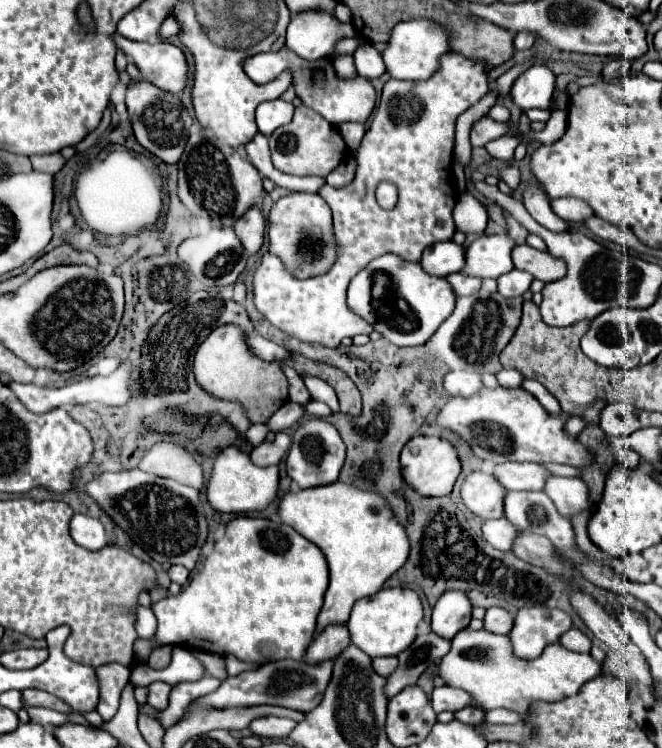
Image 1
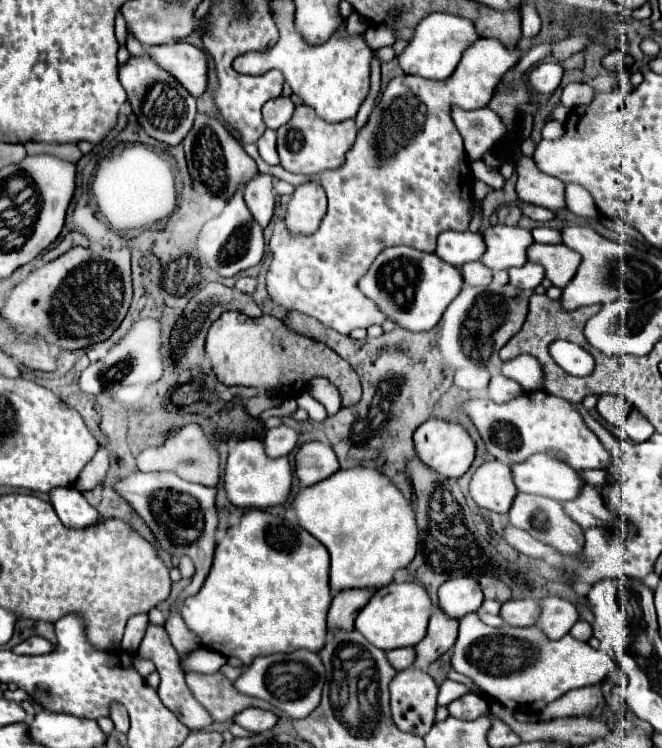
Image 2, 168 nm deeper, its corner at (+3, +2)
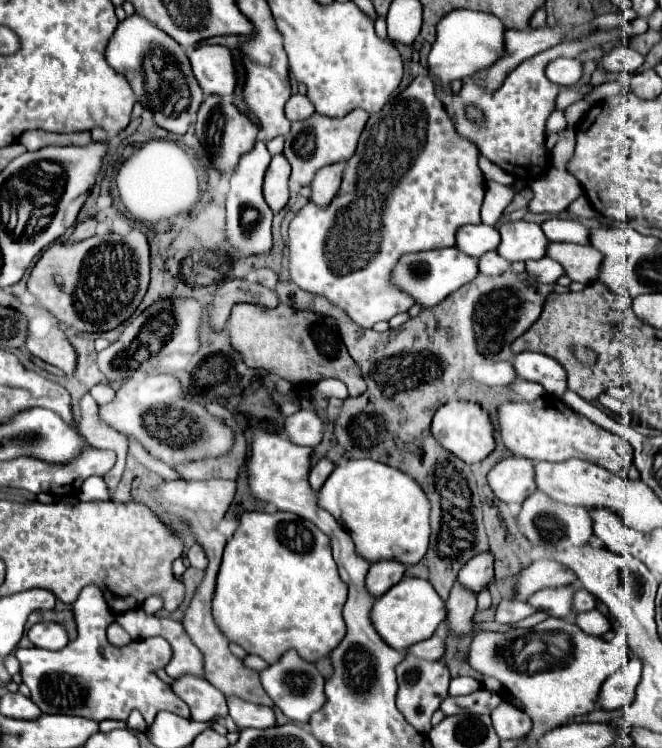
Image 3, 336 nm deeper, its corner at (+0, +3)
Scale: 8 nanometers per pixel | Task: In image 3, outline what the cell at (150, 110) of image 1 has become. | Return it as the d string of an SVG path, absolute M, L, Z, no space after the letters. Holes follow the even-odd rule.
M135 14L117 26L111 44L107 46L105 58L113 66L113 70L127 78L137 96L137 102L151 110L153 120L159 128L177 136L183 136L187 132L205 96L199 90L195 76L191 74L185 50L177 42L173 42L159 28L151 26L139 14Z

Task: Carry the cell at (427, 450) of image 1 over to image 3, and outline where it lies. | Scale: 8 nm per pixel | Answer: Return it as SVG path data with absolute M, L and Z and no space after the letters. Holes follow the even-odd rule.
M447 402L443 408L439 408L431 422L431 434L433 438L453 456L463 460L465 464L477 464L483 458L487 458L495 448L493 438L493 424L489 416L483 412L483 408L475 402Z

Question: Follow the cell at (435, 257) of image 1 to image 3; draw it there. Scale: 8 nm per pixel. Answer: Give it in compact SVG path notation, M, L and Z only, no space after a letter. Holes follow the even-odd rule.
M477 224L477 226L461 226L457 230L457 244L461 252L465 252L471 258L479 258L489 250L495 250L499 246L499 232L493 226Z

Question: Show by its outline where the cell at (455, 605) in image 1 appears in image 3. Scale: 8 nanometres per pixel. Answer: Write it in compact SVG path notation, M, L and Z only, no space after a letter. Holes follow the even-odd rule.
M491 552L479 554L479 558L471 558L471 562L467 562L467 566L463 566L457 574L457 582L473 594L483 592L491 580L493 580L493 554Z

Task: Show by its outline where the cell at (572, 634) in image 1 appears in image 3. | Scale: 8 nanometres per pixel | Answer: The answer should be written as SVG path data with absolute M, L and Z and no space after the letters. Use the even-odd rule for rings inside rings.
M589 610L587 614L579 614L579 616L575 618L575 624L577 624L585 634L593 634L593 636L603 636L603 634L611 628L609 620L607 620L603 614L599 614L597 610Z

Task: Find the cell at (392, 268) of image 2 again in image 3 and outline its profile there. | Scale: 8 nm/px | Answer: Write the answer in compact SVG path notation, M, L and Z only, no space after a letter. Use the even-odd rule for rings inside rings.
M439 248L439 250L425 250L415 254L403 254L395 268L391 270L391 284L411 296L415 304L421 304L423 308L433 308L439 302L447 298L447 294L453 294L461 286L469 284L477 276L477 260L467 258L467 254L459 252L457 248Z

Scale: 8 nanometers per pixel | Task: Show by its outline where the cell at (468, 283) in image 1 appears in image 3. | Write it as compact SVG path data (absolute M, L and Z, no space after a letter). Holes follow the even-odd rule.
M493 250L493 252L487 252L479 258L479 272L485 274L485 276L499 276L503 274L505 270L509 270L509 262L499 258L499 254Z

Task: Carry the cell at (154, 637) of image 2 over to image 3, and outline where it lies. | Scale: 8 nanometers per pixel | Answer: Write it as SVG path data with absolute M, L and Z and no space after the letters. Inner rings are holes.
M97 586L81 590L73 604L77 638L63 650L49 652L43 648L17 648L15 656L21 664L21 680L31 690L31 700L45 714L73 714L101 720L127 720L131 710L139 710L147 722L147 732L159 710L189 718L187 704L171 694L169 684L155 676L157 668L165 668L173 658L173 650L165 638L135 640L123 648L109 644L105 630L111 624L111 612Z

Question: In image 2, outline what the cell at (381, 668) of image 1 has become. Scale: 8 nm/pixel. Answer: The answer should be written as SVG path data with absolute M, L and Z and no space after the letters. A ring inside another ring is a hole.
M404 647L404 649L392 649L392 651L388 651L388 661L392 663L392 667L396 671L412 667L414 659L416 659L416 649L414 647Z

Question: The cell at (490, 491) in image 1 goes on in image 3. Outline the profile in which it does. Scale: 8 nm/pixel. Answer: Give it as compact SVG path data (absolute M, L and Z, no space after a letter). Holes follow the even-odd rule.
M519 456L503 458L487 474L487 484L501 502L521 504L529 494L535 492L533 462Z

